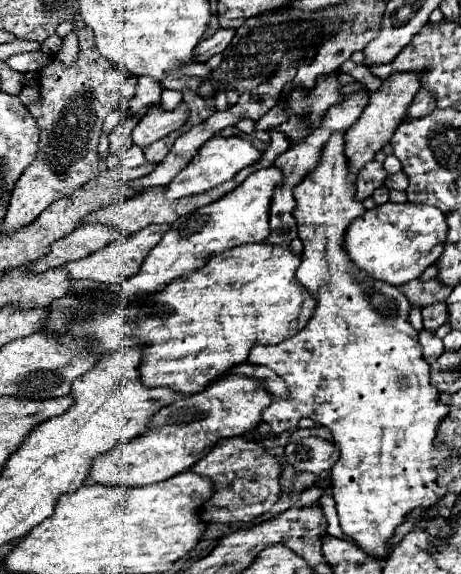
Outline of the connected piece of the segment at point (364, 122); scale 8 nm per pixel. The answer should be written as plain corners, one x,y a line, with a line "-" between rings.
392,71
392,75
382,81
380,89
370,93
368,105
364,107
360,119
346,131
346,157
348,157
350,169
360,171
366,163
374,161
374,155
386,143
390,143
390,137
394,135
396,127
406,117
410,101
420,91
418,83
420,83
420,79
418,79
418,73
414,73
414,71
402,71
402,73
400,71

